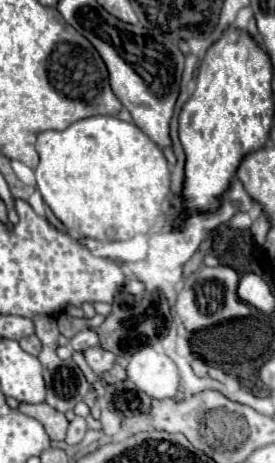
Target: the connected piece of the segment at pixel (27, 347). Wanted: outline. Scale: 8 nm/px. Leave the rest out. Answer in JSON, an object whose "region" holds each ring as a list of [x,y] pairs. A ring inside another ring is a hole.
{"region":[[[35,334],[25,336],[23,340],[19,340],[19,344],[21,344],[21,348],[23,348],[25,352],[29,352],[29,354],[33,354],[33,356],[37,356],[37,354],[41,352],[41,348],[43,348],[41,340],[39,340]]]}

